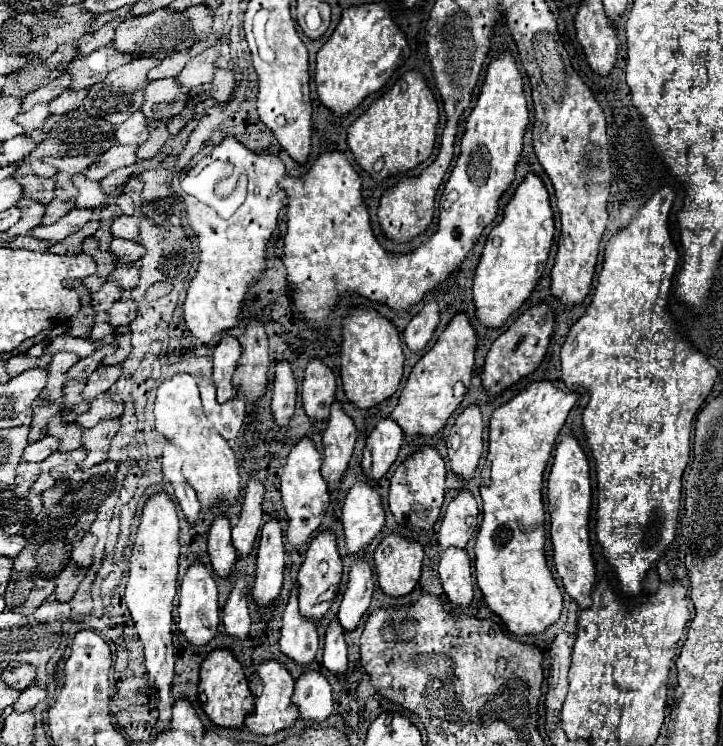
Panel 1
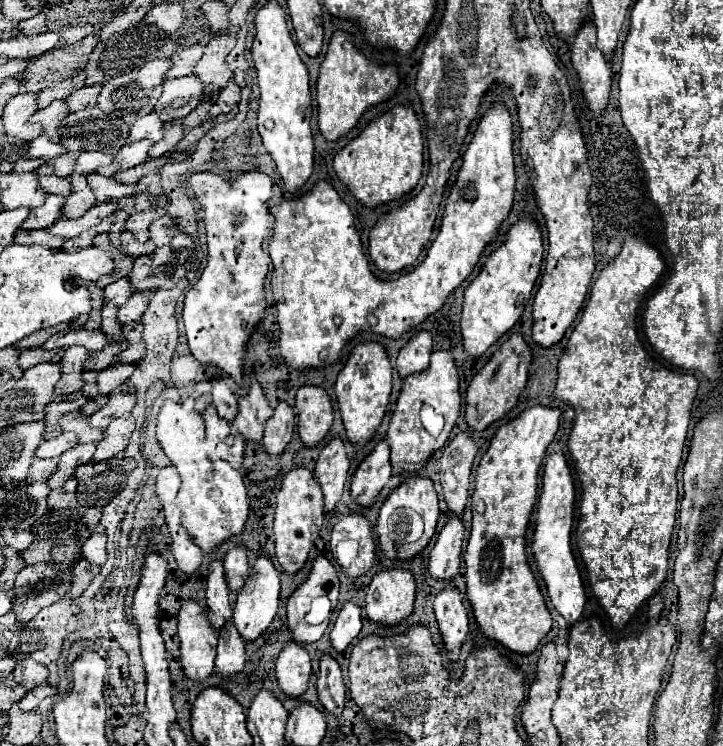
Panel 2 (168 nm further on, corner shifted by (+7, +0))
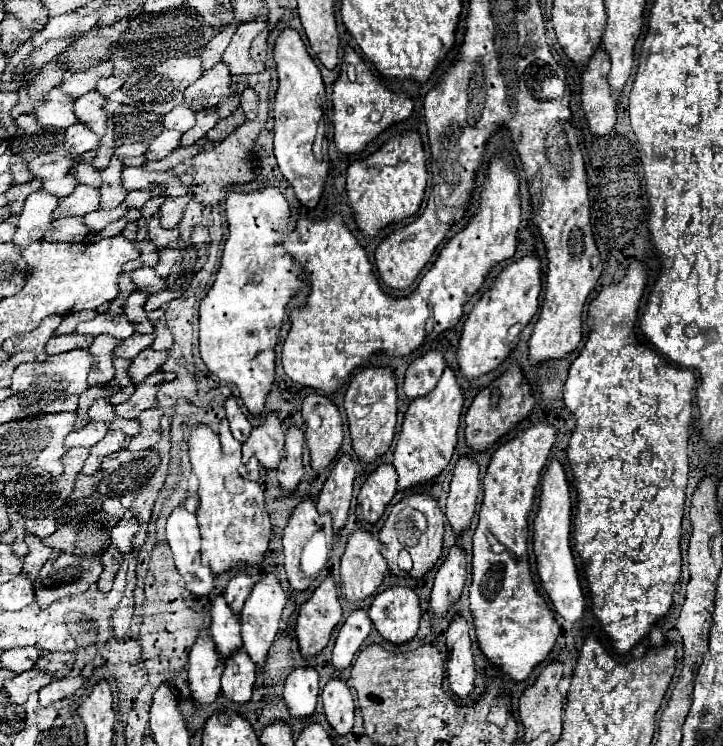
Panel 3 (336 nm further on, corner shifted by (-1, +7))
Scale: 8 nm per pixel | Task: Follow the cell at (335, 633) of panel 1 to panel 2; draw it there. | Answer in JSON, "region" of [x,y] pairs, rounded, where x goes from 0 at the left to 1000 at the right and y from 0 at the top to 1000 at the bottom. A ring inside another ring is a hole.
{"region":[[[448,877],[443,882],[443,901],[440,901],[437,922],[440,922],[440,936],[445,946],[459,957],[470,957],[479,941],[479,920],[476,920],[473,898],[456,877]]]}

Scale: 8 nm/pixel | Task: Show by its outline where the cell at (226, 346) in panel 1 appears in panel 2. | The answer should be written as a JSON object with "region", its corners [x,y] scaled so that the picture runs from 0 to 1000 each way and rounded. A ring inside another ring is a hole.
{"region":[[[293,507],[290,515],[293,515],[293,534],[296,534],[296,544],[302,550],[302,558],[307,558],[318,566],[321,555],[326,555],[324,525],[315,520],[315,515],[307,507]]]}

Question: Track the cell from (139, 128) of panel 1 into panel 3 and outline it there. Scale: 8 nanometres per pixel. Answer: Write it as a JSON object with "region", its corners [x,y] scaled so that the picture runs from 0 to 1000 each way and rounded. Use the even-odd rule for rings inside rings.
{"region":[[[257,138],[246,141],[243,146],[238,146],[235,151],[230,151],[224,157],[230,173],[249,173],[249,176],[260,176],[263,170],[268,170],[271,165],[271,151],[266,143],[260,143]]]}

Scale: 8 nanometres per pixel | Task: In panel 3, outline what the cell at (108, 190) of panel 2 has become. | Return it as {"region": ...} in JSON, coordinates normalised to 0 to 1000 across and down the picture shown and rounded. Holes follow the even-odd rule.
{"region":[[[174,224],[172,227],[172,251],[183,253],[213,253],[216,248],[230,245],[241,232],[238,229],[202,229],[199,224]]]}

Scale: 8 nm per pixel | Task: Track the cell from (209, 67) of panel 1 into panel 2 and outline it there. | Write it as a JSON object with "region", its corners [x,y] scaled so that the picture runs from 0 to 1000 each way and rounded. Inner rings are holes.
{"region":[[[299,48],[288,56],[282,75],[268,88],[268,102],[277,105],[282,115],[307,118],[321,105],[321,97],[310,86],[313,72],[326,62],[324,48]]]}

